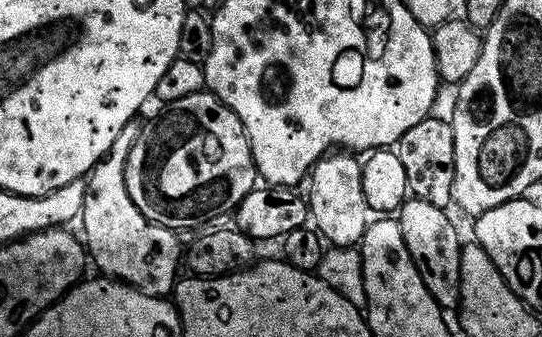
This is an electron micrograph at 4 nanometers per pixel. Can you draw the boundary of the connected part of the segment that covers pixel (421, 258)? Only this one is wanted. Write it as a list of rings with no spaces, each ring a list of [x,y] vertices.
[[[411,199],[397,217],[405,235],[405,247],[409,247],[409,255],[421,279],[425,279],[425,287],[429,287],[429,295],[433,295],[433,299],[444,311],[458,310],[463,296],[461,263],[464,242],[459,241],[459,233],[451,222],[451,215],[446,209],[433,207],[433,203]]]

